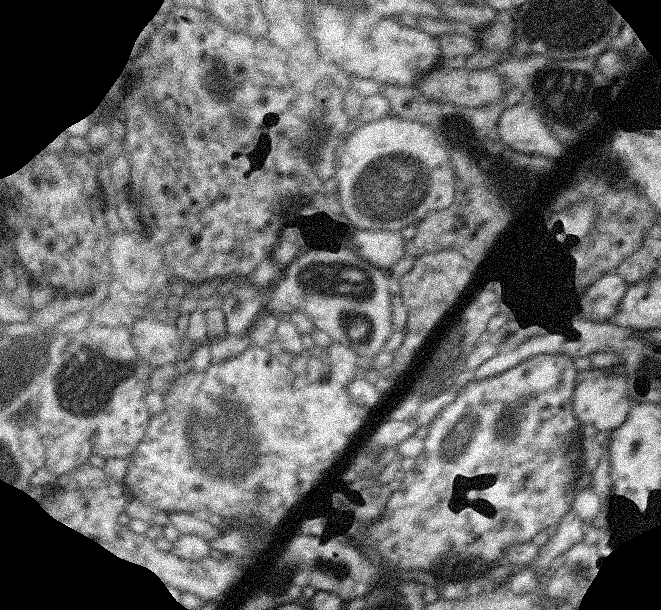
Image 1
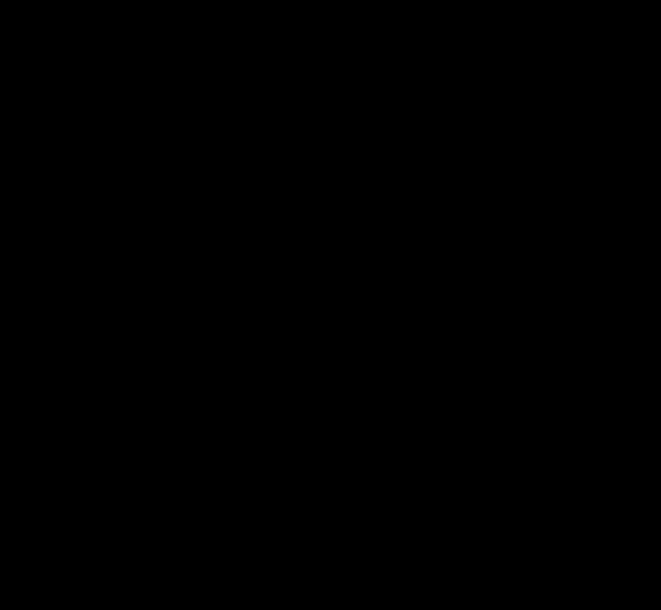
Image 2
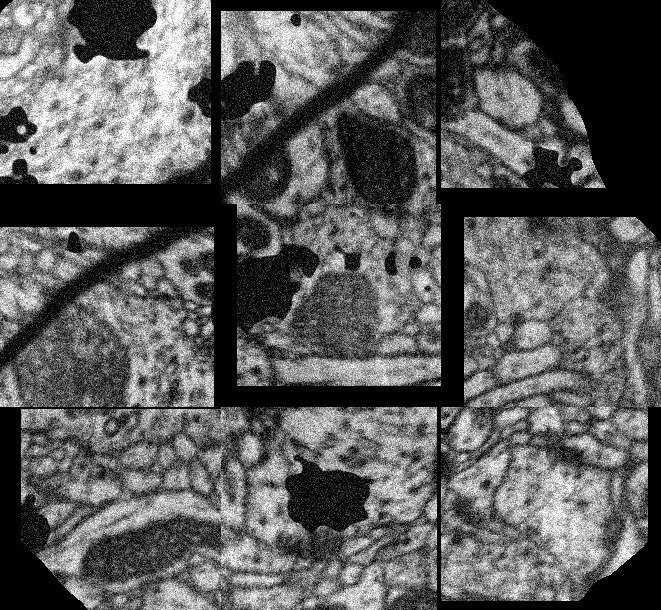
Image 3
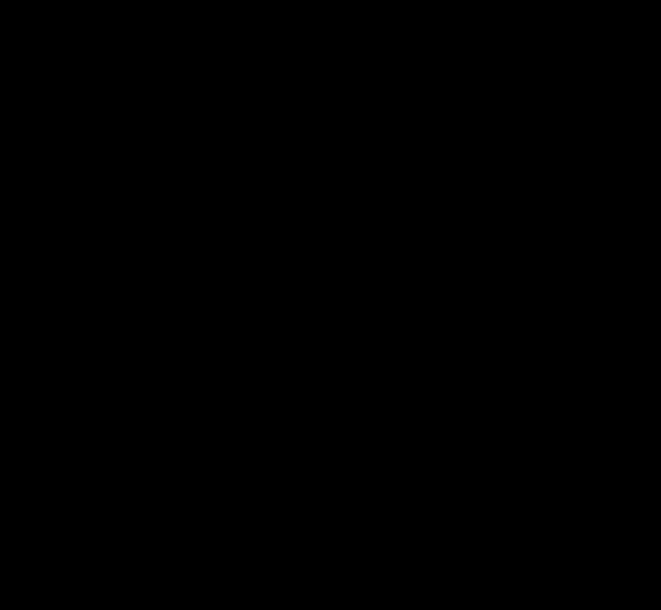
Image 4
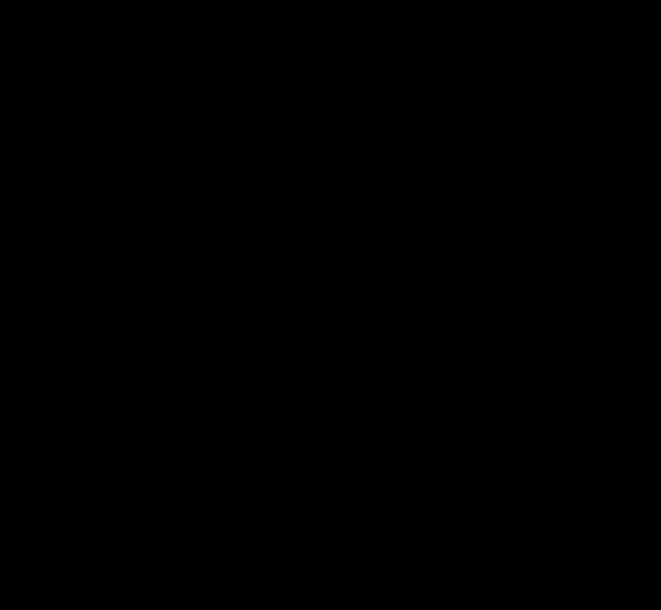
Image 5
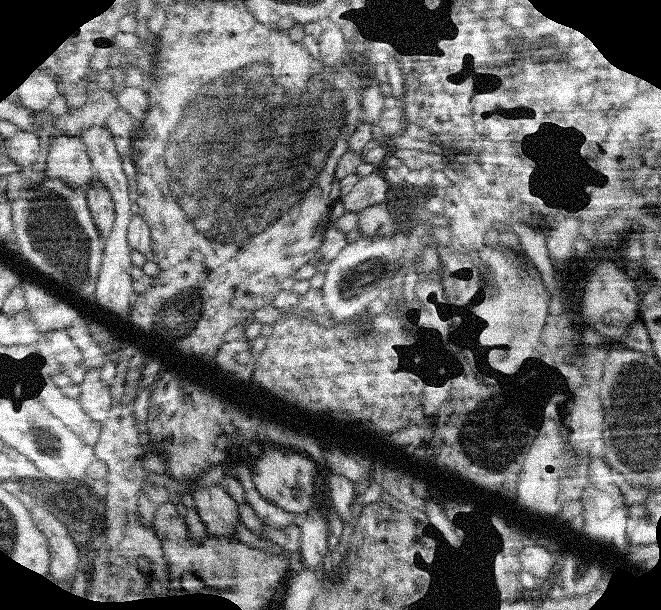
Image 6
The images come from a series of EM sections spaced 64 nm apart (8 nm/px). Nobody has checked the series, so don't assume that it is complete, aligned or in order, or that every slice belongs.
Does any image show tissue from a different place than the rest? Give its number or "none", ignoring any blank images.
none

